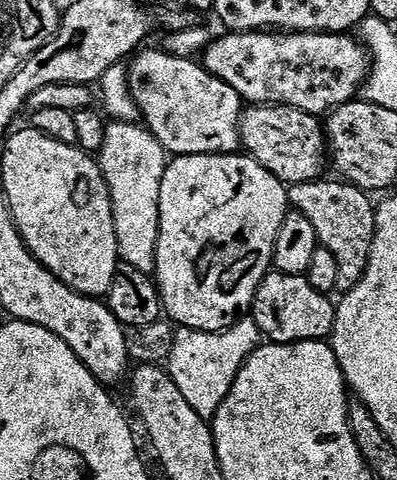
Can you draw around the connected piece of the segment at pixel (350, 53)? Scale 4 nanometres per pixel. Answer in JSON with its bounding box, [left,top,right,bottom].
[200,30,371,118]

